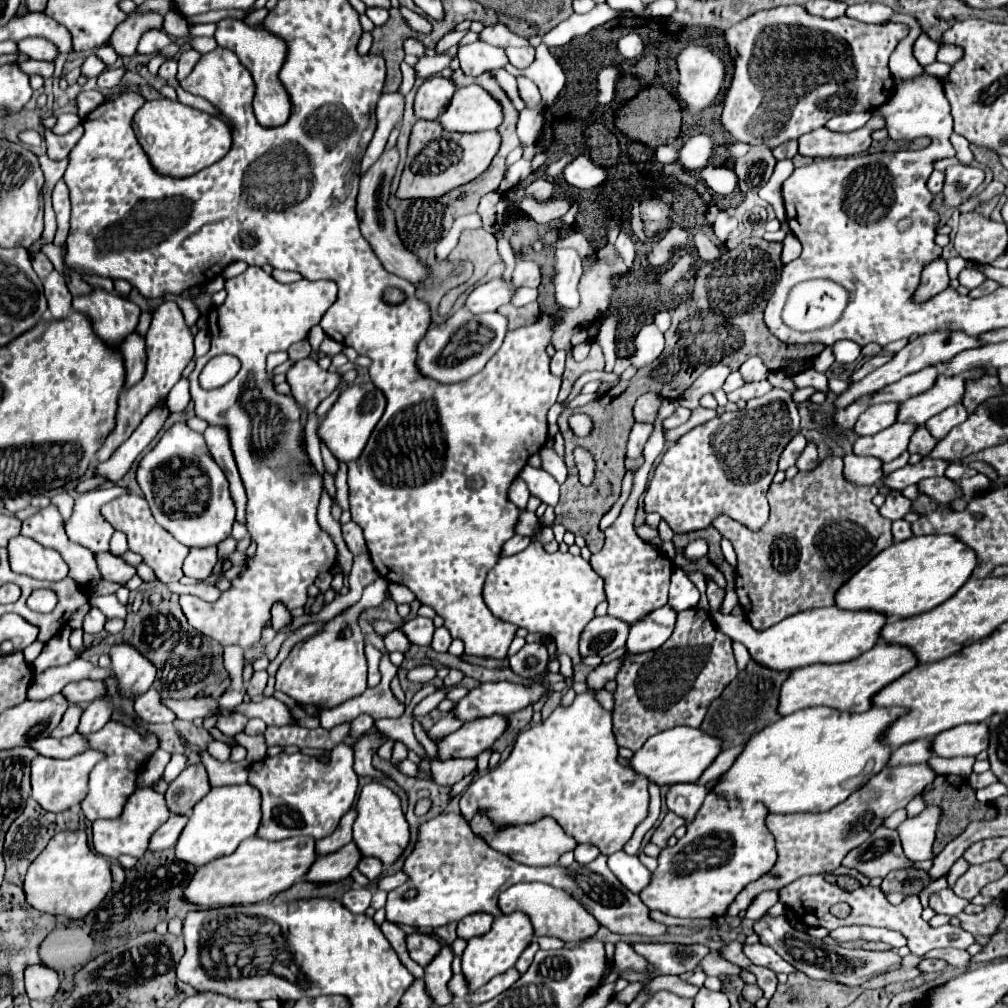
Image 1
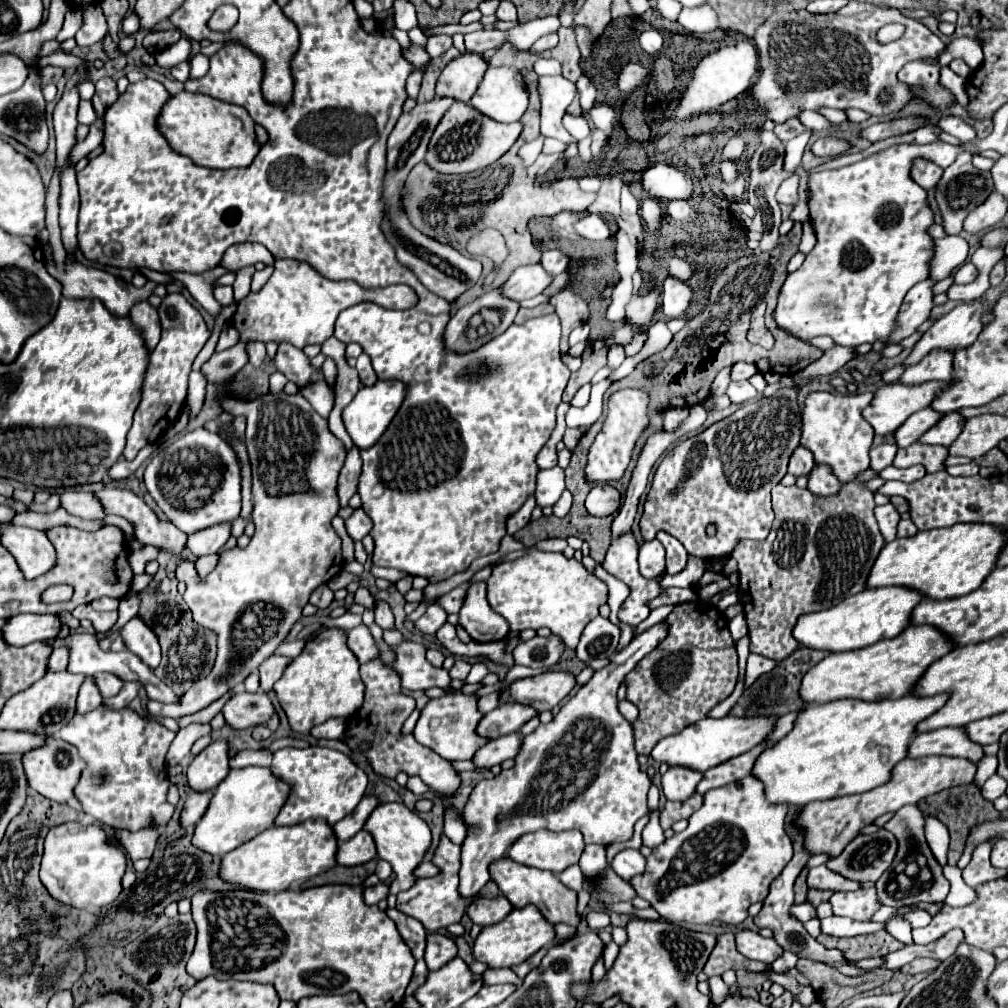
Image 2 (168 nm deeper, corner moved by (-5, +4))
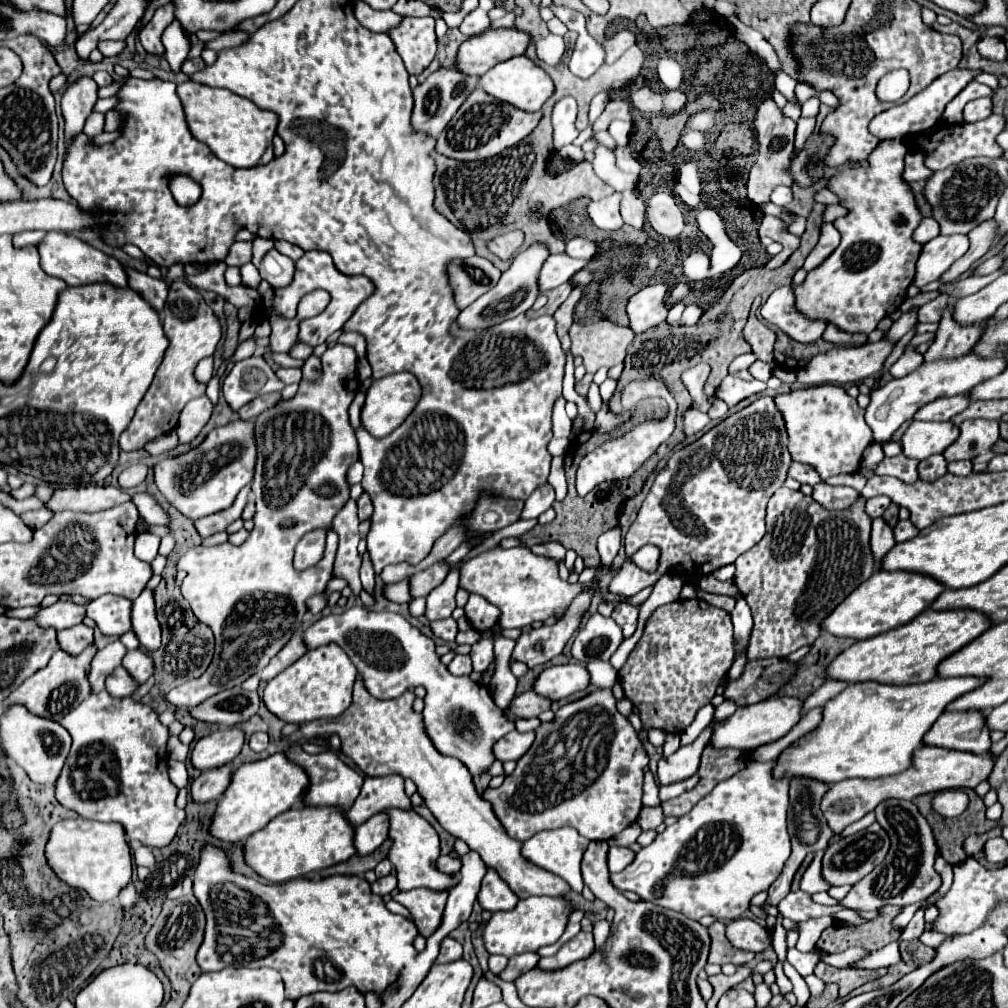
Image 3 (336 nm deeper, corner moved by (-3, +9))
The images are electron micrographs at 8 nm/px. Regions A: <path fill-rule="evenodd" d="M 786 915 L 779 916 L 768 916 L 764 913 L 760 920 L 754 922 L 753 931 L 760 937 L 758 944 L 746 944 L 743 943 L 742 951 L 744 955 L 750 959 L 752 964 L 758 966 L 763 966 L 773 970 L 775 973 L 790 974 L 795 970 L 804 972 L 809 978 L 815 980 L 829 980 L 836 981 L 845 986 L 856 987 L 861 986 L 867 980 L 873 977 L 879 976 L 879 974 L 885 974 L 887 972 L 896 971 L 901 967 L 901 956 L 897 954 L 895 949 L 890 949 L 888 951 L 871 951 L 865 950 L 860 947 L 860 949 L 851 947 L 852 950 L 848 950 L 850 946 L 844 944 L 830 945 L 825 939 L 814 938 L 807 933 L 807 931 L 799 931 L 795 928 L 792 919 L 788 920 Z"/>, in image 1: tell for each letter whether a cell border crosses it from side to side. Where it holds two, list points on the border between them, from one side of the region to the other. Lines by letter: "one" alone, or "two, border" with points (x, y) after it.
A: two, border (759, 942), (769, 945), (795, 969)

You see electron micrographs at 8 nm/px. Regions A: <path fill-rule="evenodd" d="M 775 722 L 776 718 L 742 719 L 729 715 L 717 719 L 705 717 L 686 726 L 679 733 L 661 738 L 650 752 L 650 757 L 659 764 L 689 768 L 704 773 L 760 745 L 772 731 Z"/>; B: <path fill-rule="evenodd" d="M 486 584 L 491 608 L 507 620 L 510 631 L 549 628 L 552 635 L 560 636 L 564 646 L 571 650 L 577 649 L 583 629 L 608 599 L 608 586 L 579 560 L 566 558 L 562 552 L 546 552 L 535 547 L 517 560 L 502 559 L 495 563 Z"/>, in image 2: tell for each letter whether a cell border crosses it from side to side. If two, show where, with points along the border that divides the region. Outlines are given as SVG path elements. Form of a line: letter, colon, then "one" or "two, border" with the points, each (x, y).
A: one
B: one

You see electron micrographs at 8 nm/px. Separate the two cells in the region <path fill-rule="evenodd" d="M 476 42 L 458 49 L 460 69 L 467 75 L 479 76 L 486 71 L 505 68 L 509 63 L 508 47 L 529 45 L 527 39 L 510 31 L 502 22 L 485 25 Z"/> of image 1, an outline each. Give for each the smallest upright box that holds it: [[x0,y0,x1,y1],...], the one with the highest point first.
[[479,22,529,49],[458,40,509,76]]

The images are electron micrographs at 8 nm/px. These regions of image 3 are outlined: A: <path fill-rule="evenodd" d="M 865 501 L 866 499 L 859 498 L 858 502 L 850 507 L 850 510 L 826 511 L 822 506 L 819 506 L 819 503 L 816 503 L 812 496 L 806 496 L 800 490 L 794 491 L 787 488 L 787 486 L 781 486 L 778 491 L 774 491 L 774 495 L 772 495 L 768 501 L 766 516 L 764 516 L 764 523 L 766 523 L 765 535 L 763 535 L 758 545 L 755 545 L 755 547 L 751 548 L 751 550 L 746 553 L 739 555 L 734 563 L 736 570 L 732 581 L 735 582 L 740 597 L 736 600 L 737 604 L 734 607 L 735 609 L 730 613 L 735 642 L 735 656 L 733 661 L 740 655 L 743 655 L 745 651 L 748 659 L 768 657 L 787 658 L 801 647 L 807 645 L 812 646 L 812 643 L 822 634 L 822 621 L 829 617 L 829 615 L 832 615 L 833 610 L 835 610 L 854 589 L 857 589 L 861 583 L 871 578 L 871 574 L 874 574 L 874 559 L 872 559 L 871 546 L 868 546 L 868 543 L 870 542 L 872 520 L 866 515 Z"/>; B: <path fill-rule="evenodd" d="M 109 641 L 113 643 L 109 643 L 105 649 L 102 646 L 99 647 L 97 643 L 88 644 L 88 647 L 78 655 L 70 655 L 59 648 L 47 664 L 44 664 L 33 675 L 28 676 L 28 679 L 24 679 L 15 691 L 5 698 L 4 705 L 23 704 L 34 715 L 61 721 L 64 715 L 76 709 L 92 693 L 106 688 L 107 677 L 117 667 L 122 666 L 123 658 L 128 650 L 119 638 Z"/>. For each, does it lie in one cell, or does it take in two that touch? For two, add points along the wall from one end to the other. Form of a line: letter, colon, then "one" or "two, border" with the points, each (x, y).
A: two, border (741, 595), (750, 609), (753, 622), (746, 652)
B: two, border (99, 647), (90, 662), (88, 672), (92, 692)

